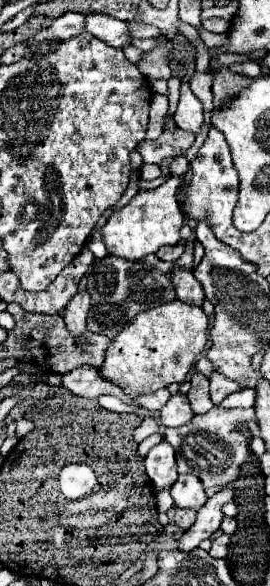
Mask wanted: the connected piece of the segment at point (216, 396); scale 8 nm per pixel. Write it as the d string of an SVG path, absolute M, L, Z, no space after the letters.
M214 372L214 374L210 376L210 400L212 400L214 404L220 404L226 396L230 396L230 394L234 394L234 392L238 392L238 390L242 390L242 386L234 384L232 380L226 380L222 374Z

